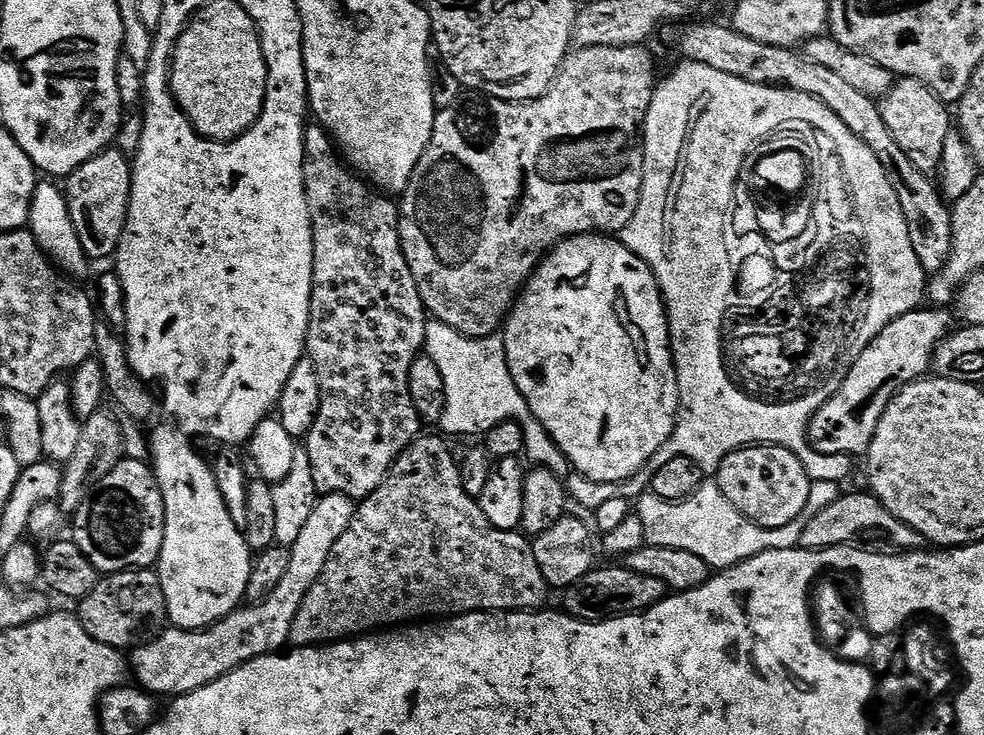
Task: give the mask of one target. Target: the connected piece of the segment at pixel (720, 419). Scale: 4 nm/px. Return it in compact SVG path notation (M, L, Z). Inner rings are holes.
M697 60L680 63L684 64L678 65L665 80L663 77L657 83L656 92L652 96L650 110L646 114L642 129L642 143L644 145L642 194L638 202L638 210L634 210L634 218L630 218L628 225L618 234L620 243L626 245L635 256L642 258L642 262L646 262L646 266L654 274L656 285L660 288L660 296L664 300L664 313L668 316L668 340L672 344L672 364L676 367L676 381L680 391L681 410L676 415L676 428L670 434L670 438L666 438L666 442L658 450L658 454L654 454L654 458L650 458L650 462L643 470L643 475L648 478L652 477L655 472L662 470L662 466L666 466L666 462L679 456L690 458L703 472L712 474L720 467L722 458L726 458L726 454L737 452L739 448L750 448L754 444L773 444L790 450L802 462L806 474L812 481L840 484L852 472L853 457L846 454L818 454L818 450L814 450L814 446L810 446L808 441L808 427L817 410L828 401L828 391L842 386L842 382L846 378L846 374L850 374L850 366L854 366L858 354L862 354L862 350L866 350L866 346L870 346L870 342L874 342L874 338L878 338L878 334L882 334L882 330L886 330L886 326L890 326L890 322L894 322L894 318L907 312L916 311L925 299L926 273L922 262L918 262L918 254L914 254L914 246L910 242L910 230L906 230L906 214L902 214L898 194L894 194L894 186L890 182L890 178L886 178L886 170L882 170L882 162L878 162L874 150L870 150L870 146L866 146L866 142L862 142L853 132L849 132L846 126L842 126L838 114L834 114L834 110L830 110L830 106L826 106L818 98L810 98L810 94L802 94L798 90L777 88L771 84L755 84L754 82L746 82L742 78L734 78L734 74L722 74L722 70L714 70L714 66L699 64ZM792 119L809 121L818 128L823 128L824 132L828 132L833 138L842 141L840 155L844 158L844 167L847 168L848 176L851 177L852 189L856 194L856 203L859 204L860 216L864 221L865 228L858 228L858 244L846 244L846 230L840 230L840 228L838 228L838 232L834 232L834 236L814 236L810 246L800 248L800 258L806 260L804 270L790 272L790 278L786 278L786 284L782 288L778 288L780 298L768 298L762 302L732 302L735 288L734 282L732 282L731 253L726 248L725 227L730 221L728 211L732 208L732 195L738 192L740 171L742 170L741 157L744 157L745 149L748 148L749 144L752 144L752 141L756 140L757 136L763 135L769 129L782 126L784 120Z

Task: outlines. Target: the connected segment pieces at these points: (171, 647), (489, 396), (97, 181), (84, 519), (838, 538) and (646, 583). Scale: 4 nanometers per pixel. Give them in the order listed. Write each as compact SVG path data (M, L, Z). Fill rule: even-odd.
M342 494L321 495L317 499L298 540L291 545L290 567L268 599L249 603L249 608L241 606L203 630L165 627L153 640L146 640L131 649L130 672L140 679L137 680L139 687L157 697L184 696L230 674L254 658L279 653L288 644L290 625L294 623L294 614L298 614L298 606L302 606L302 598L306 598L310 586L318 582L318 574L322 574L330 550L334 550L334 542L346 534L346 526L350 526L357 507L357 501Z
M429 319L424 339L424 352L434 358L438 370L442 370L442 382L446 382L446 410L438 425L441 433L452 436L483 437L498 422L517 420L522 426L524 435L525 457L529 456L533 465L550 470L550 474L564 478L567 472L573 471L572 463L558 450L554 438L546 434L546 426L530 414L530 406L526 406L526 398L514 386L514 378L510 374L510 366L506 362L503 335L464 336L458 330L446 326L442 322Z
M109 146L84 165L78 166L67 177L66 183L70 222L74 222L74 230L78 230L82 250L86 250L89 261L111 261L120 245L130 206L132 165L129 157L124 157L116 146Z
M125 458L106 474L106 478L97 480L88 489L88 496L78 506L78 510L71 517L71 539L90 558L90 562L102 574L114 572L129 572L132 568L151 569L159 561L162 542L164 541L164 527L166 526L166 510L162 490L156 481L156 473L152 470L151 463Z
M845 491L838 498L838 502L833 502L831 506L826 506L826 510L821 510L820 513L806 525L806 530L802 530L799 547L807 548L809 552L821 552L824 548L842 548L855 545L857 542L868 542L864 540L881 540L882 543L889 544L889 546L884 545L889 549L908 550L913 547L912 540L914 541L914 533L910 526L906 526L901 520L894 518L894 514L890 514L890 510L886 510L886 506L882 506L880 499L872 495L871 491Z
M617 566L617 568L593 567L578 582L563 589L564 604L563 611L578 620L606 620L613 616L627 616L635 614L645 608L652 608L669 595L670 589L658 578L650 578L642 574L634 574L628 568Z

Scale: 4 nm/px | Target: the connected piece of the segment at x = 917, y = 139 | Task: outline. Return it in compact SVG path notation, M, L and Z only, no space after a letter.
M907 78L897 79L892 89L879 97L878 103L882 110L882 122L886 122L890 134L894 134L894 142L902 146L906 158L910 158L918 170L929 174L939 173L946 134L954 128L953 117L952 120L948 117L949 105L937 98L922 82Z

